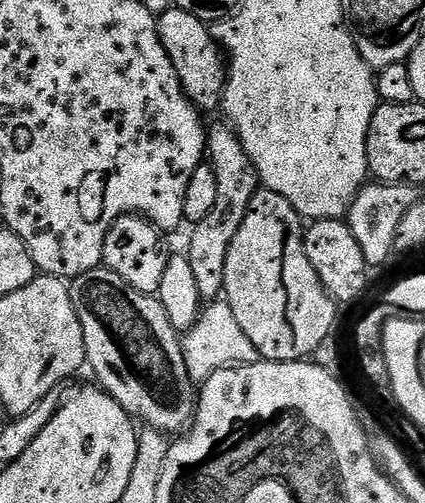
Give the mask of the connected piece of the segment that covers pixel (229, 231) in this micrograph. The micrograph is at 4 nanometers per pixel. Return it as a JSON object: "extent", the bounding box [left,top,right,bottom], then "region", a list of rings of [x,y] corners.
{"extent":[187,125,259,301],"region":[[[228,125],[208,128],[207,163],[215,169],[215,181],[219,184],[215,206],[207,217],[203,217],[203,221],[192,224],[187,254],[202,300],[213,301],[224,292],[227,249],[231,249],[231,241],[235,241],[235,233],[239,233],[243,217],[247,217],[247,205],[251,205],[251,197],[255,197],[259,189],[259,180],[249,154],[241,143],[241,136]]]}

